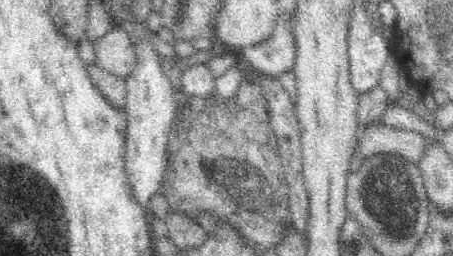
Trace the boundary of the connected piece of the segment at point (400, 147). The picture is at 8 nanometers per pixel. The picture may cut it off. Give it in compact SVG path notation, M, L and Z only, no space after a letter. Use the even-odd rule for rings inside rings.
M381 123L360 133L352 148L352 156L365 161L388 154L398 156L409 164L416 164L424 146L425 139L417 132Z

